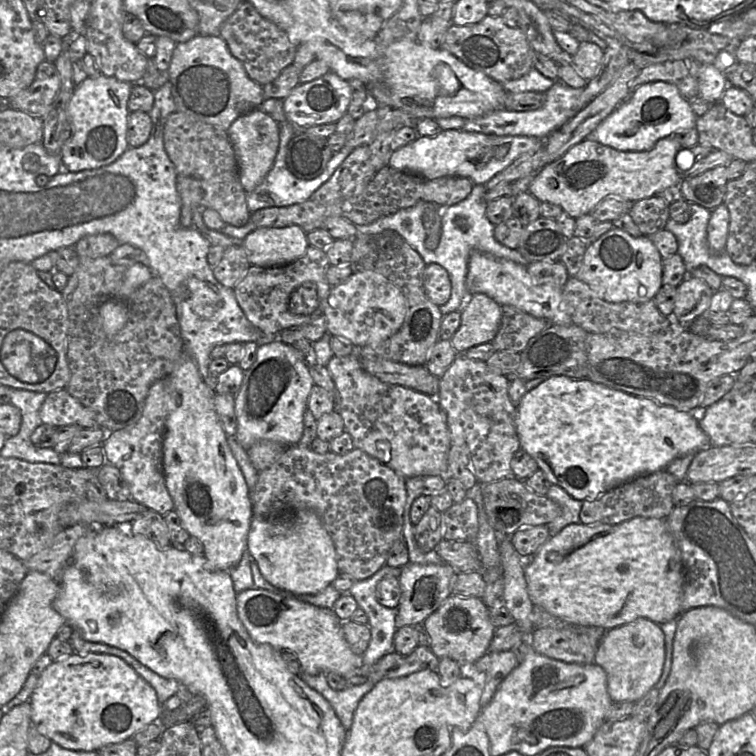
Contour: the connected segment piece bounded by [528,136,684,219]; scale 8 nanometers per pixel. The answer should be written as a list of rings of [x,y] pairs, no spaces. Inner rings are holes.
[[[673,136],[660,139],[650,150],[639,152],[620,151],[599,142],[585,139],[571,147],[560,159],[541,168],[531,181],[528,192],[540,202],[549,202],[560,206],[574,219],[590,214],[601,201],[609,197],[628,200],[634,204],[641,199],[656,196],[668,188],[679,187],[682,181],[682,171],[677,168],[675,157],[681,149],[684,148]],[[551,180],[556,180],[557,185],[555,187],[550,185]]]

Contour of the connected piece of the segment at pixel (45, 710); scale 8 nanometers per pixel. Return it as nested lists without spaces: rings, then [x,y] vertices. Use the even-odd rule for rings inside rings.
[[[75,652],[60,660],[53,661],[38,678],[38,682],[29,699],[31,705],[31,722],[40,733],[61,747],[70,750],[97,751],[105,745],[119,743],[131,738],[137,731],[141,730],[151,722],[158,722],[162,713],[161,704],[158,702],[155,689],[123,659],[109,654],[88,653],[79,655]]]

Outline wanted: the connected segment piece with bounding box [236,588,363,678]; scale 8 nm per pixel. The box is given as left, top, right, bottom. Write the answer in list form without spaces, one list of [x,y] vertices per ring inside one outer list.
[[[260,588],[237,593],[236,604],[238,617],[251,638],[277,650],[295,653],[302,672],[311,675],[333,672],[344,678],[347,673],[363,666],[362,656],[351,650],[344,637],[344,621],[336,616],[333,609],[320,608]]]

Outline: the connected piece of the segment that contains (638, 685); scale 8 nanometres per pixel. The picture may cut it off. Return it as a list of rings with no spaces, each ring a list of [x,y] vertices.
[[[646,618],[607,630],[594,657],[607,674],[607,689],[613,702],[636,702],[661,677],[665,663],[665,635],[659,624]]]

